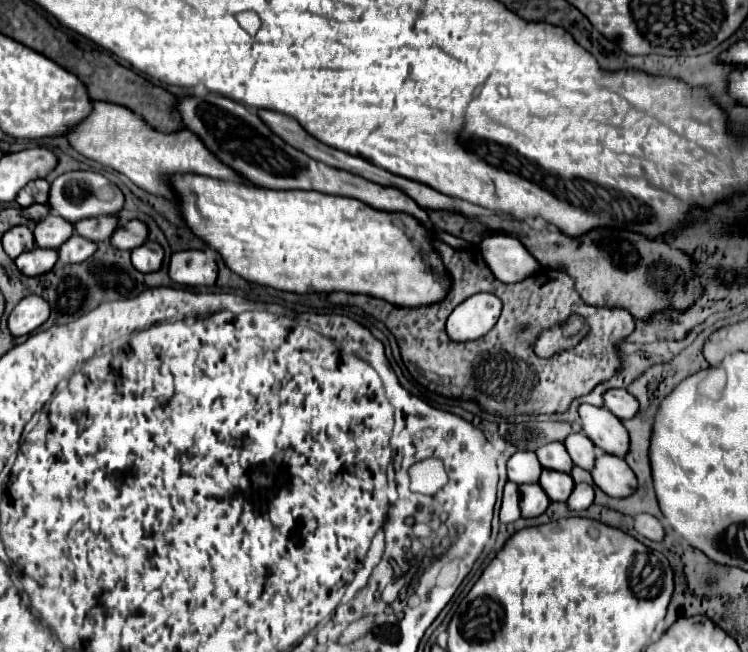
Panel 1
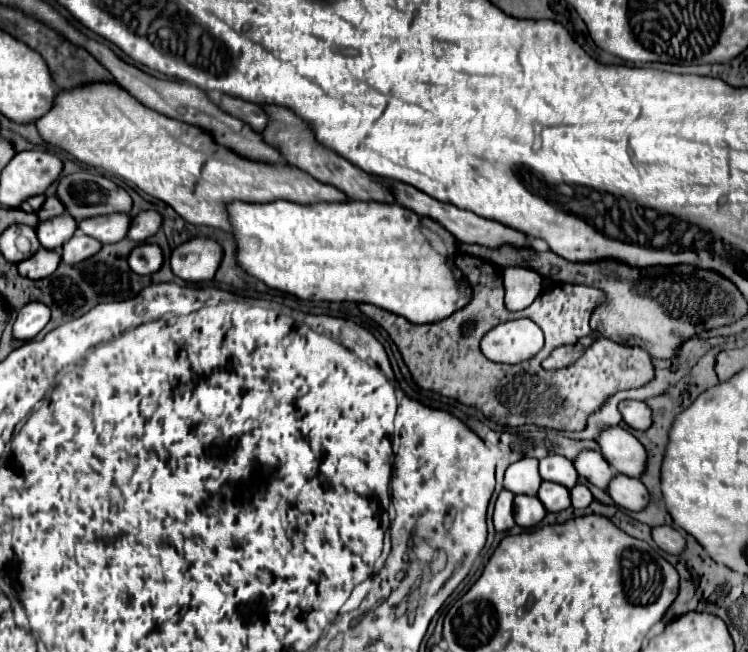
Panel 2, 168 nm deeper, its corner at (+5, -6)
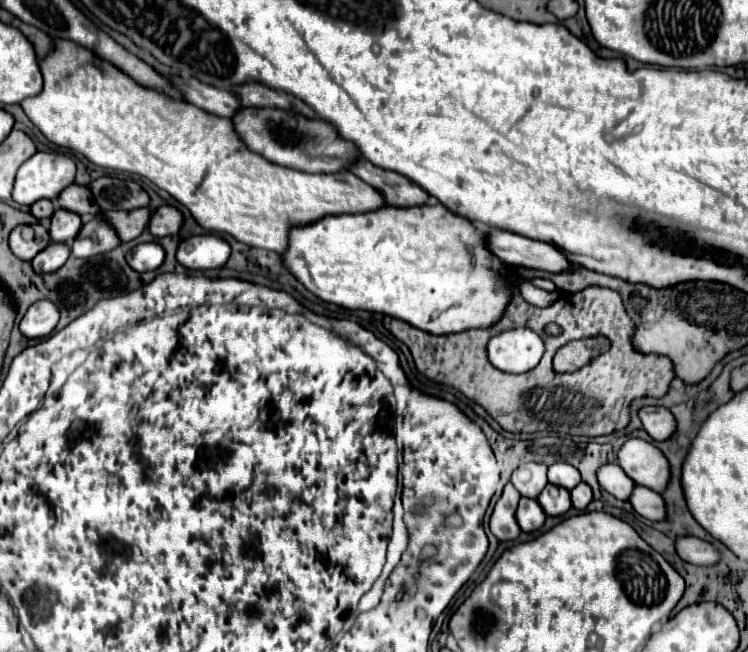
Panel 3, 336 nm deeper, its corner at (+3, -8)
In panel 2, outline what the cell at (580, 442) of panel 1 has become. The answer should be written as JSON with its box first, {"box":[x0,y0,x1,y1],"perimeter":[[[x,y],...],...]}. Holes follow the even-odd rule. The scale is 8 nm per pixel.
{"box":[574,450,614,490],"perimeter":[[[588,450],[588,452],[580,452],[578,458],[574,460],[574,466],[578,470],[578,474],[582,478],[586,478],[588,482],[592,482],[596,488],[600,490],[608,490],[608,484],[614,478],[614,470],[610,468],[610,464],[602,458],[600,452]]]}

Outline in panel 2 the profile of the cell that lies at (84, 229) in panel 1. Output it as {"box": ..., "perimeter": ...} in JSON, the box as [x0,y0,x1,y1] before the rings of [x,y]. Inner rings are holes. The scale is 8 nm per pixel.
{"box":[78,214,130,244],"perimeter":[[[104,214],[104,216],[94,216],[94,218],[84,218],[80,220],[78,228],[100,240],[102,244],[114,244],[126,238],[128,228],[130,228],[130,214]]]}

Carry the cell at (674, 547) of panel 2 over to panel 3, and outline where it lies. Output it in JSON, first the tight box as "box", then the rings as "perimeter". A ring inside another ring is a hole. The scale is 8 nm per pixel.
{"box":[674,536,718,566],"perimeter":[[[694,536],[676,538],[674,546],[676,546],[676,554],[684,562],[690,562],[696,566],[710,566],[718,560],[718,550],[712,544],[700,540],[700,538],[694,538]]]}

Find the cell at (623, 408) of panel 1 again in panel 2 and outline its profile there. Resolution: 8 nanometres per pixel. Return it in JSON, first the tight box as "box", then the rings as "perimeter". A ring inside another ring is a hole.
{"box":[620,400,652,430],"perimeter":[[[626,400],[620,404],[620,412],[624,416],[624,422],[634,430],[648,430],[652,426],[652,410],[646,402]]]}

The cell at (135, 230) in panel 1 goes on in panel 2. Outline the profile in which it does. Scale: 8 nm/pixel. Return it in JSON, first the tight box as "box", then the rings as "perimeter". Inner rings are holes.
{"box":[128,210,162,242],"perimeter":[[[146,210],[132,220],[128,236],[136,242],[144,242],[150,236],[154,236],[160,230],[160,226],[162,226],[162,216],[156,210]]]}

